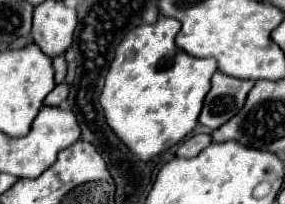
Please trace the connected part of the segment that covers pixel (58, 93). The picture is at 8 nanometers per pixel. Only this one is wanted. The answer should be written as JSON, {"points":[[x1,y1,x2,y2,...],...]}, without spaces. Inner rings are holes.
{"points":[[63,81,55,85,55,89,45,97,45,105,61,105,69,97,69,85]]}

